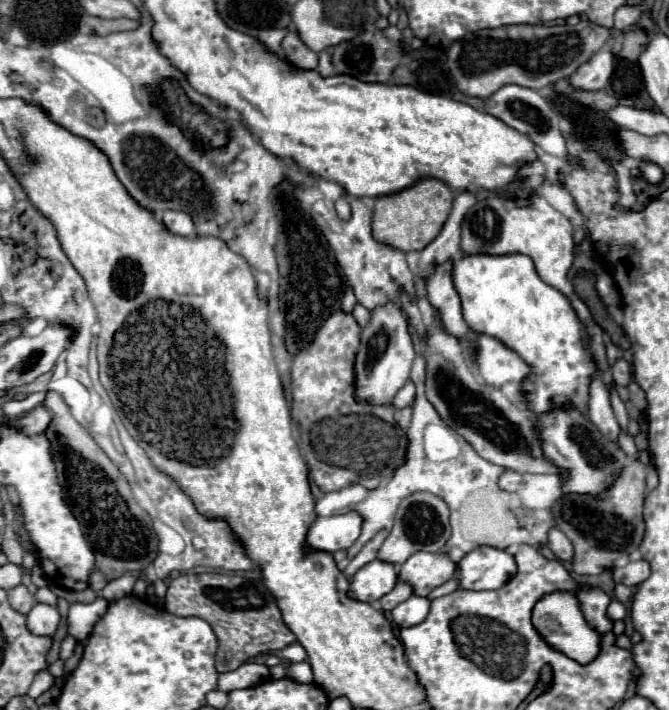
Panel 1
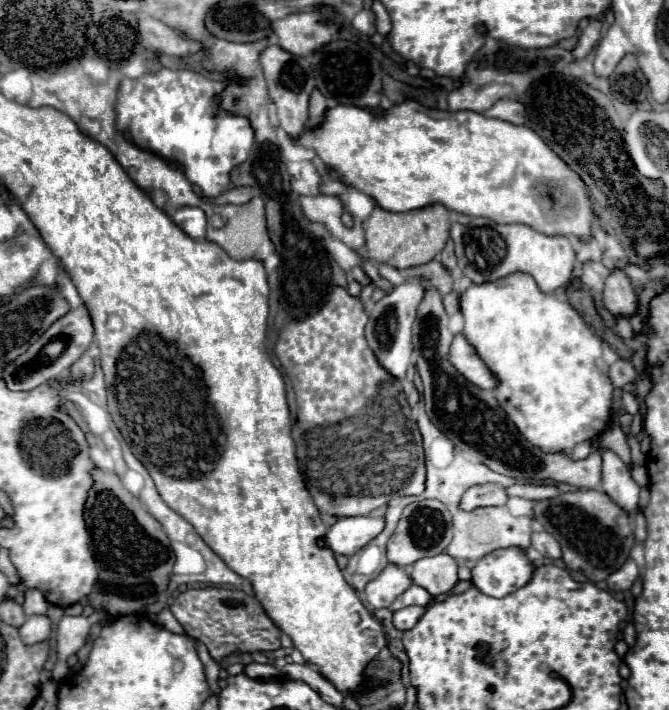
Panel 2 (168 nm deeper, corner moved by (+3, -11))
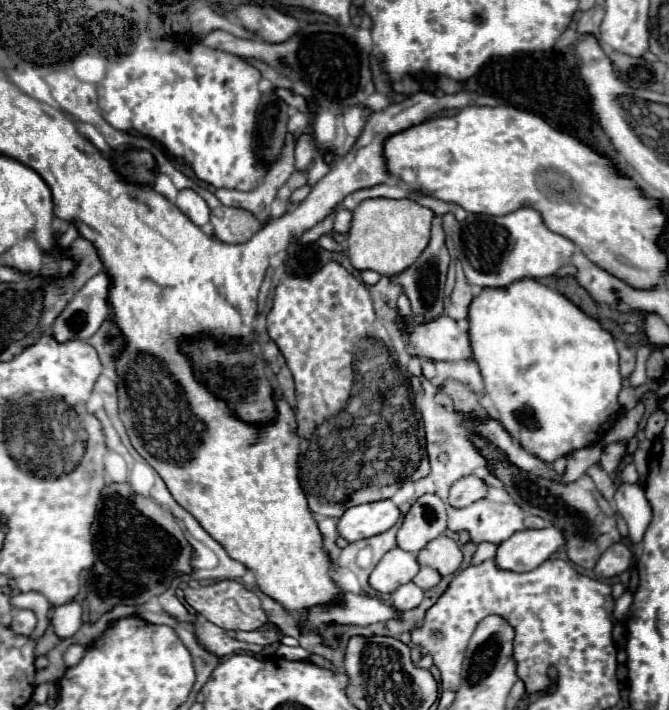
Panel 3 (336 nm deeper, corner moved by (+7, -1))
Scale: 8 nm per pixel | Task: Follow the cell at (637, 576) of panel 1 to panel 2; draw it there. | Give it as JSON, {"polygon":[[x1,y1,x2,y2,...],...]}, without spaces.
{"polygon":[[629,558,617,572,613,572,613,576,609,576,607,586,609,586,611,592,627,592,635,584,637,578,639,578,639,568]]}

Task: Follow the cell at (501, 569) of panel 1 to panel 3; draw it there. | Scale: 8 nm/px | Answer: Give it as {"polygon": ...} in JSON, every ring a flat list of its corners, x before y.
{"polygon":[[557,526,541,530,521,530,499,544,497,566,513,572,529,572,565,546,565,536]]}

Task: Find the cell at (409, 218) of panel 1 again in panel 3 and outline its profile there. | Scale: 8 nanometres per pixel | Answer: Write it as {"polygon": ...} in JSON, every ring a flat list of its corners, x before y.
{"polygon":[[369,198,363,200,355,210,351,218,351,230,347,232,347,254,357,270,375,270,381,276,397,276,403,270,407,270,419,254,425,250,431,234,431,220,433,212,413,200,391,200,391,198]]}

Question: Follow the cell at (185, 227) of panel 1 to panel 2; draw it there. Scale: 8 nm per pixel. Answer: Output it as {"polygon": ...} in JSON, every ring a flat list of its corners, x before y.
{"polygon":[[179,208,173,216,173,222,185,232,189,234,191,238,205,238,205,226,207,226,207,220,205,220,205,212,201,208]]}

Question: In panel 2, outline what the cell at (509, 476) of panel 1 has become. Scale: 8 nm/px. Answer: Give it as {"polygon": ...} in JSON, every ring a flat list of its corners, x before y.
{"polygon":[[497,484,473,486,465,492,461,500,461,508,465,510,473,510,481,506,503,506,503,504,507,504,507,492]]}

